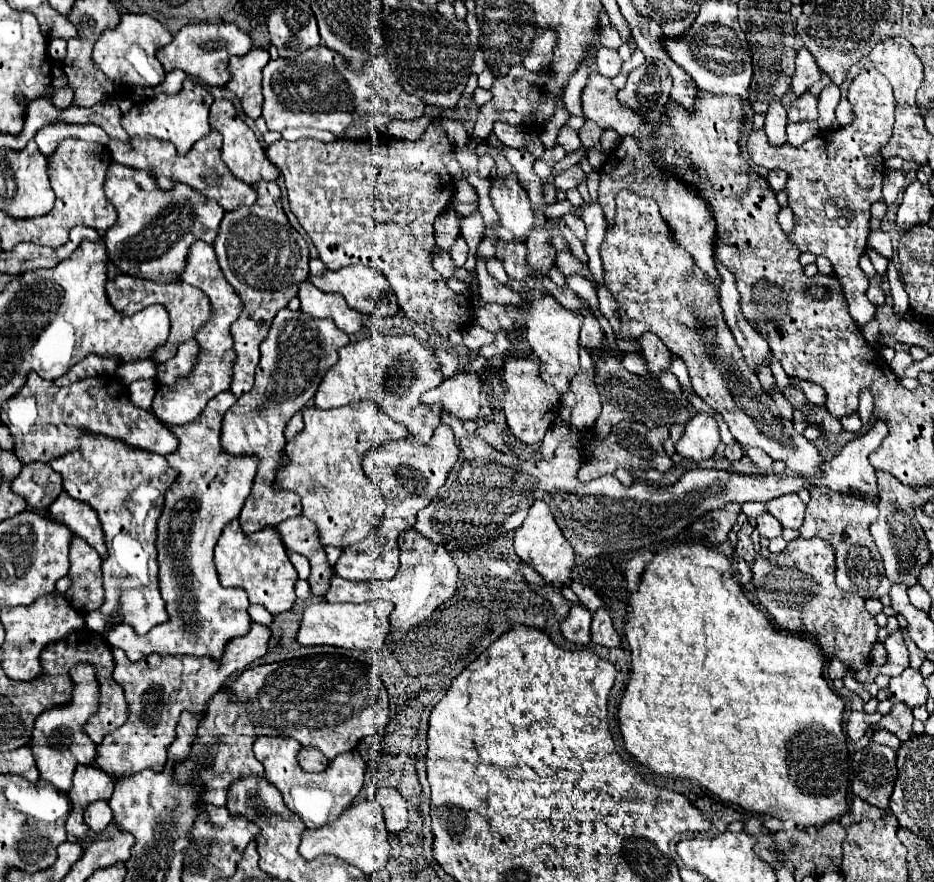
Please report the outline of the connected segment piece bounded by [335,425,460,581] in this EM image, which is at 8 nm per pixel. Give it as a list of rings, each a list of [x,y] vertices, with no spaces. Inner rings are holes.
[[[439,425],[433,437],[427,443],[419,443],[411,439],[411,431],[407,443],[391,441],[381,447],[369,451],[363,459],[363,471],[367,479],[375,481],[383,493],[387,503],[385,517],[381,519],[381,527],[377,527],[377,543],[373,543],[373,535],[353,547],[343,549],[343,555],[335,563],[335,571],[339,577],[349,581],[365,581],[365,579],[391,579],[399,569],[399,547],[397,539],[403,531],[415,525],[417,513],[435,499],[437,489],[445,483],[451,467],[455,465],[460,454],[453,437],[453,431],[447,425]]]

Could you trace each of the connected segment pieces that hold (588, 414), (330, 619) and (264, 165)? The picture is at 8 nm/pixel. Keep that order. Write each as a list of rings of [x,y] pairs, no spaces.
[[[581,349],[579,353],[579,373],[575,375],[575,379],[571,379],[571,391],[575,393],[575,407],[573,407],[573,415],[571,415],[571,423],[581,429],[587,431],[595,419],[599,417],[599,411],[602,410],[601,397],[595,389],[593,377],[595,377],[595,367],[591,361],[591,353],[587,349]]]
[[[319,601],[305,609],[297,641],[301,645],[331,645],[331,647],[343,647],[343,649],[381,649],[385,645],[387,635],[391,633],[389,615],[391,615],[391,603],[387,601],[379,601],[379,605]]]
[[[221,99],[221,101],[215,101],[213,107],[211,107],[211,127],[217,129],[221,135],[223,135],[223,149],[221,149],[221,159],[225,161],[225,165],[231,169],[231,173],[249,183],[249,185],[255,185],[259,183],[261,179],[265,181],[275,181],[279,177],[279,169],[267,161],[267,155],[265,155],[265,149],[263,145],[259,143],[259,139],[255,137],[255,133],[251,131],[251,127],[239,117],[237,109],[233,107],[233,103],[229,99]]]

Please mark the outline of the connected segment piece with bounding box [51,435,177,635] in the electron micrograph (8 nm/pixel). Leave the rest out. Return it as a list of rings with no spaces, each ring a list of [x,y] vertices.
[[[85,435],[81,449],[53,459],[51,467],[61,473],[63,487],[73,499],[89,503],[99,513],[105,531],[109,549],[109,557],[103,561],[105,603],[97,611],[85,615],[87,627],[101,633],[115,611],[121,611],[123,623],[131,625],[139,635],[165,623],[169,617],[157,585],[159,571],[155,539],[163,497],[175,483],[177,471],[157,453],[131,449],[103,435]]]

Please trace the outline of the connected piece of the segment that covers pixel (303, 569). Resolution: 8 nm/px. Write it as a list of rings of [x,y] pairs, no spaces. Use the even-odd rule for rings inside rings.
[[[289,551],[289,559],[295,565],[295,569],[299,573],[299,579],[307,579],[309,577],[309,563],[307,563],[307,559],[303,555],[293,553],[293,551]]]

